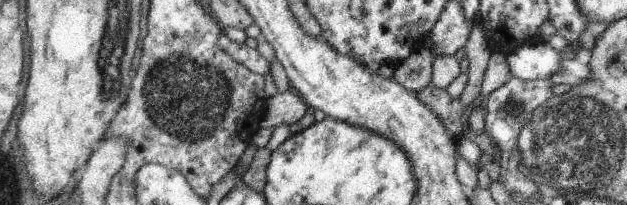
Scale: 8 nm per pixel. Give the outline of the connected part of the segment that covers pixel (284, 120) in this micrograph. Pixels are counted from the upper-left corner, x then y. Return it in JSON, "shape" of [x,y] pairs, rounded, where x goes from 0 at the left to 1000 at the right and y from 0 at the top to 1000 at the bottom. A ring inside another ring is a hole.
{"shape":[[[464,439],[443,454],[435,483],[424,493],[423,576],[416,615],[423,624],[440,620],[448,605],[475,600],[490,556],[490,512],[483,478]]]}

